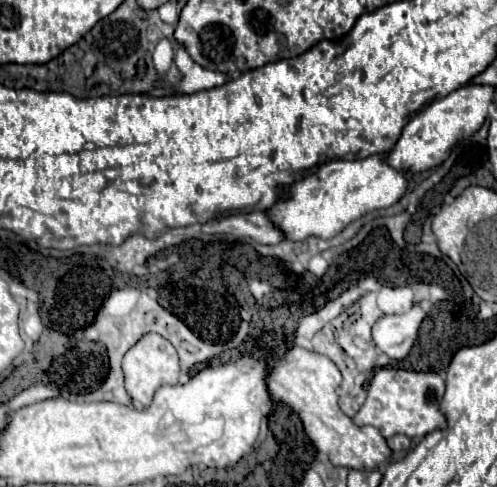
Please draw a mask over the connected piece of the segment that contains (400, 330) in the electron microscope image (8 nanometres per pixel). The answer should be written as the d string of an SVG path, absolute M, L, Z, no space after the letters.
M414 304L404 314L382 316L372 328L372 338L384 354L402 360L404 356L408 356L418 336L418 326L426 316L426 310L422 310L418 304Z

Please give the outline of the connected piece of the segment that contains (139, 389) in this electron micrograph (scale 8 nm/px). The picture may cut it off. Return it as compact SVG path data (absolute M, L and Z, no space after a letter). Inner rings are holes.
M146 334L134 348L130 348L128 354L124 356L122 368L124 368L126 390L128 390L130 398L134 400L136 406L142 406L142 408L150 406L154 392L160 386L166 386L166 384L174 386L174 384L178 384L178 376L180 376L178 352L174 350L174 346L166 338L162 338L158 334Z

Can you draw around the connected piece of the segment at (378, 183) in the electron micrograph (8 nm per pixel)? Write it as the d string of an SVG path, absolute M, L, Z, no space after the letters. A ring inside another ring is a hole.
M374 154L368 156L364 160L332 160L322 164L314 174L310 174L308 178L292 184L290 188L290 198L288 200L280 200L274 204L272 210L268 210L268 216L272 218L272 222L286 234L288 240L306 240L308 236L316 236L316 238L334 238L338 232L342 232L350 222L362 218L366 212L372 210L380 210L380 208L388 208L392 204L396 204L408 190L408 180L404 176L404 170L396 170L386 162L384 154Z

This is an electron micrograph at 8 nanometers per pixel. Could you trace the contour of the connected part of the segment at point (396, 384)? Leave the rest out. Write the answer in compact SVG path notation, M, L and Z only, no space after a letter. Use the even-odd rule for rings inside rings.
M380 368L368 386L368 398L352 418L356 426L374 426L386 438L394 434L406 434L408 438L422 438L428 432L446 426L446 420L438 408L438 400L444 396L444 380L436 372L410 372L398 368Z

